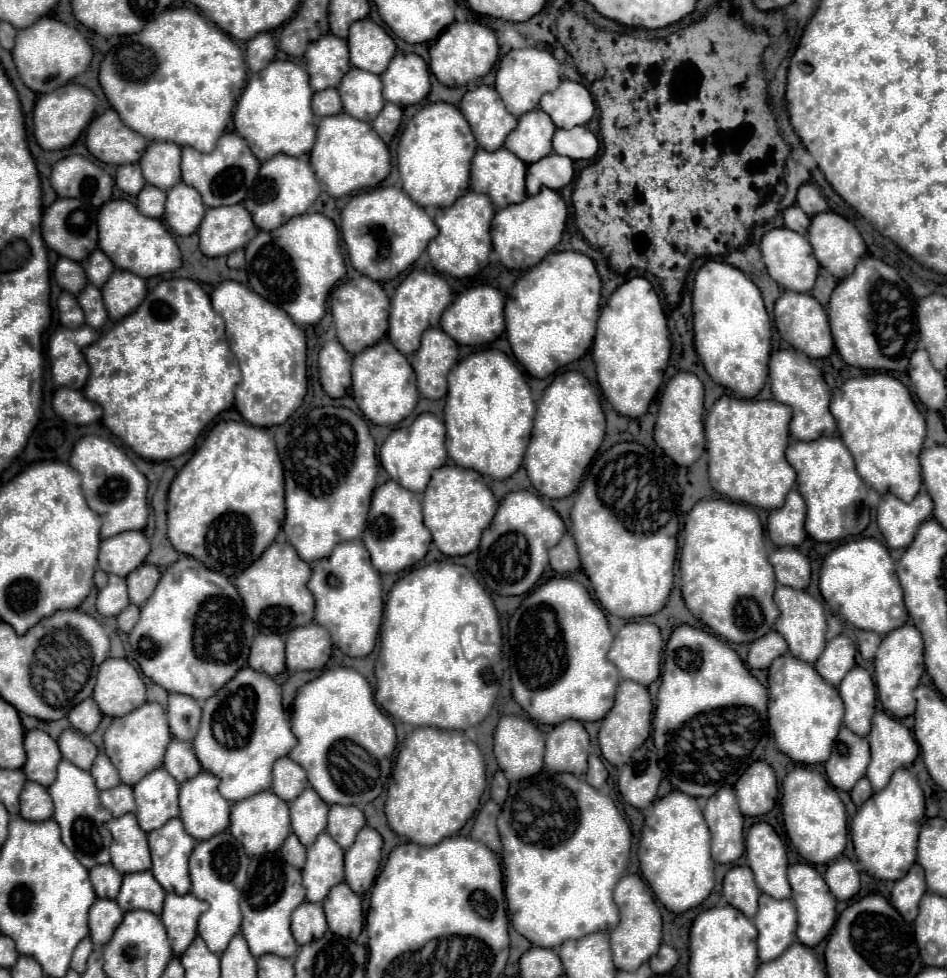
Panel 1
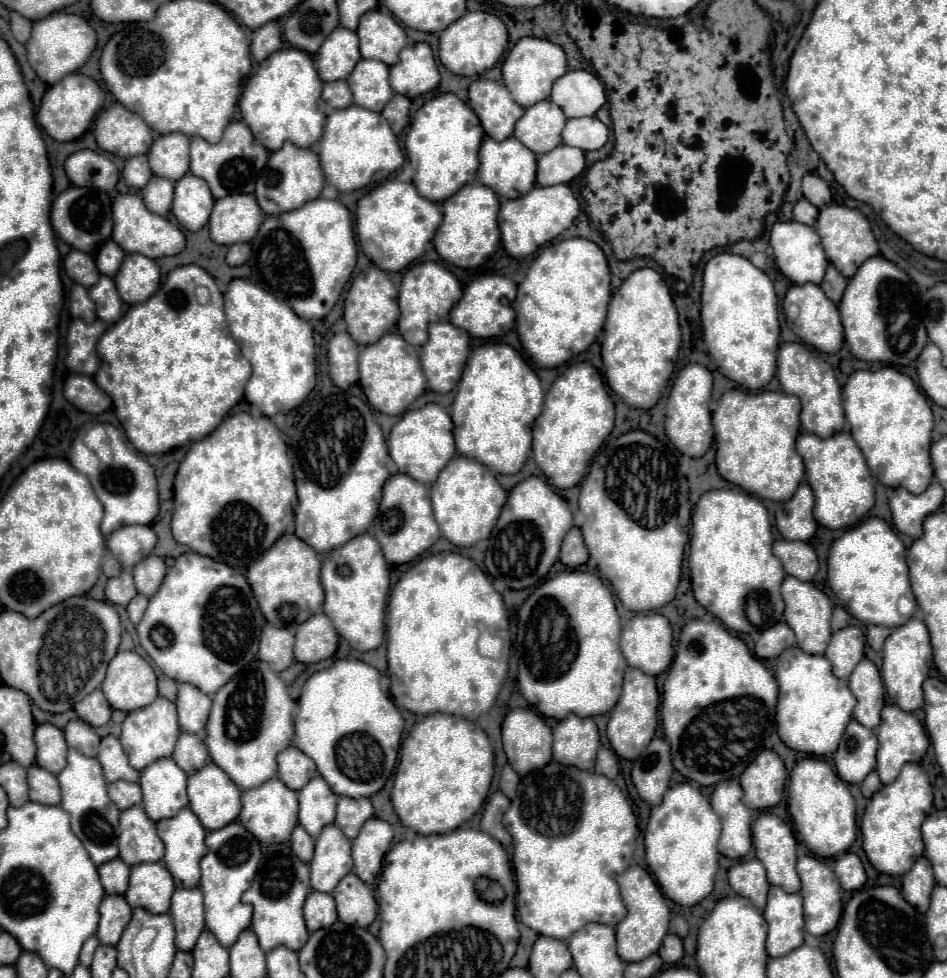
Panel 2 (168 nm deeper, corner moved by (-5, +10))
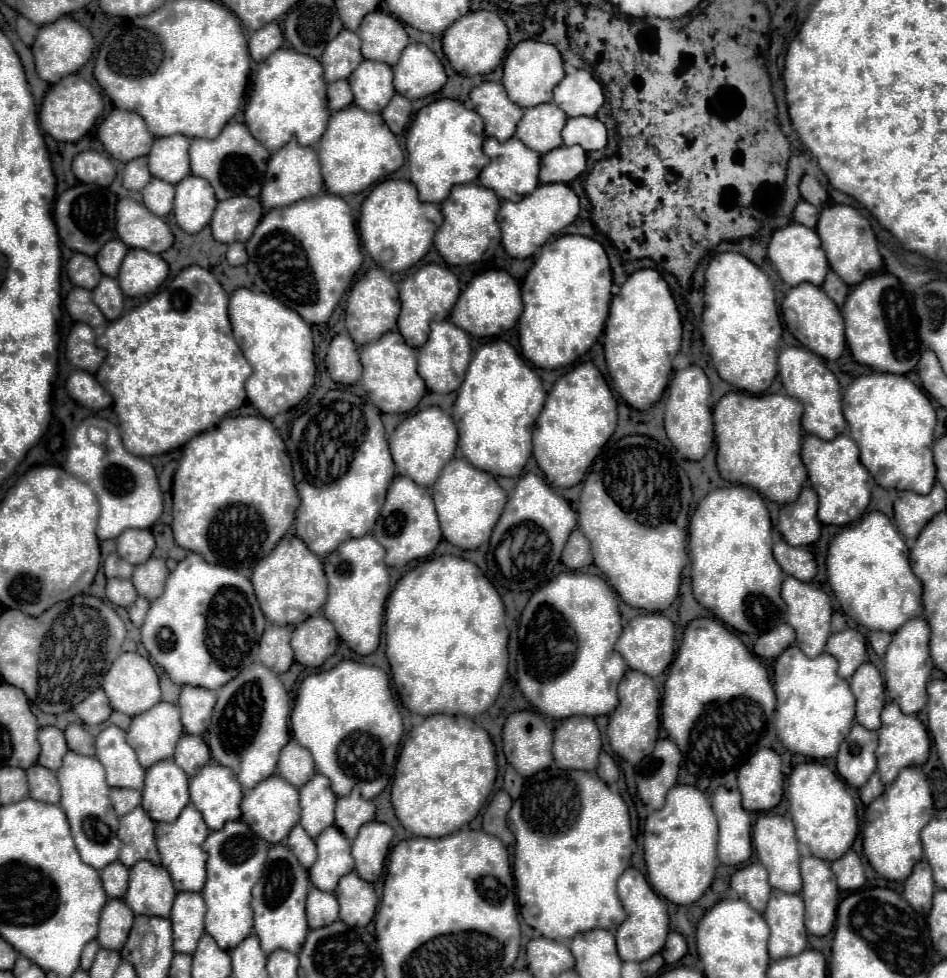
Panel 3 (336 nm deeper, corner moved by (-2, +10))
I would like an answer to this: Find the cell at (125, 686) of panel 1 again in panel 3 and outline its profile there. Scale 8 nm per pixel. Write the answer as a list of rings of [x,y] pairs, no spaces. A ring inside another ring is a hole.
[[[122,653],[112,663],[112,667],[108,669],[108,673],[104,675],[102,689],[108,695],[112,709],[120,711],[120,713],[126,713],[130,717],[148,711],[152,705],[156,705],[160,701],[158,675],[156,675],[154,667],[150,665],[150,661],[146,657],[142,657],[140,653]]]

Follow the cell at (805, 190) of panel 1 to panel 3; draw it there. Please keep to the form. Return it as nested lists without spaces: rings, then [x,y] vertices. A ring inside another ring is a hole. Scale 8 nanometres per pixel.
[[[804,175],[802,177],[800,193],[802,193],[802,199],[808,201],[808,203],[812,203],[812,205],[818,205],[820,203],[820,197],[826,195],[826,191],[822,189],[822,185],[812,175]]]

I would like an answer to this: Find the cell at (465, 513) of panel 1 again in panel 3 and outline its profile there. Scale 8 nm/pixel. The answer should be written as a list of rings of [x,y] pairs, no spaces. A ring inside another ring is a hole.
[[[456,457],[442,469],[442,475],[434,483],[432,499],[444,539],[460,549],[476,549],[488,543],[490,533],[506,505],[506,491],[490,473],[472,467],[464,457]]]

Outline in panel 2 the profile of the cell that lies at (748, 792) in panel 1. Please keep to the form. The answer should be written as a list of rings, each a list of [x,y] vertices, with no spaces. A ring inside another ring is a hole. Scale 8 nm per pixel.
[[[765,749],[741,773],[741,787],[745,791],[743,803],[751,809],[767,809],[781,801],[787,771],[775,751]]]

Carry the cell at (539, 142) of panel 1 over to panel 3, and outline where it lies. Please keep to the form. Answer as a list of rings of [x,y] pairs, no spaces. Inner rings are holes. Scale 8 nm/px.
[[[554,103],[524,109],[524,117],[516,127],[516,137],[532,151],[544,155],[562,145],[560,131],[564,129],[566,119],[566,113]]]

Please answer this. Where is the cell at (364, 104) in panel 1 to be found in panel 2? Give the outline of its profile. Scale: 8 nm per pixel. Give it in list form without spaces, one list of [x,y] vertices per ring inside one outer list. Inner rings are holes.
[[[361,59],[347,83],[353,93],[353,103],[375,113],[381,113],[383,105],[387,105],[387,101],[393,97],[393,89],[389,85],[389,67],[383,61]]]

